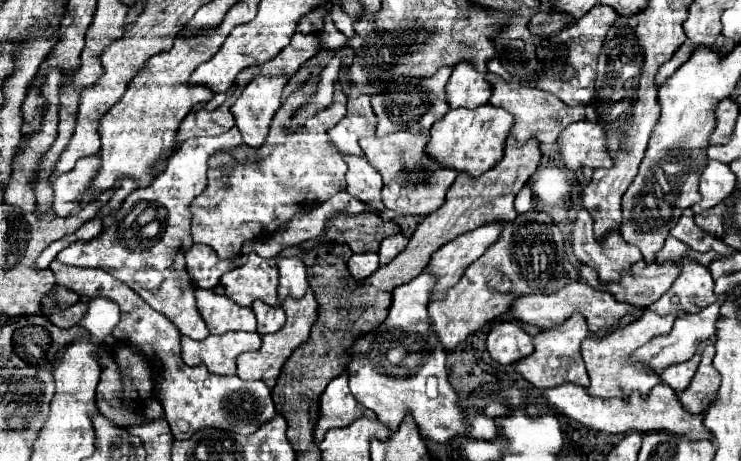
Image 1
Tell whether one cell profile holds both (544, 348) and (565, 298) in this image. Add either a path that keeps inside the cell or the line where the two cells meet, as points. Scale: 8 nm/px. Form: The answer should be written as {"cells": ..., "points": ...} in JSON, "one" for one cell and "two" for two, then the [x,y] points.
{"cells":"two","points":[[542,329],[555,328],[555,326],[566,322],[573,314],[581,313],[587,321],[589,332],[598,334],[602,331],[608,331]]}

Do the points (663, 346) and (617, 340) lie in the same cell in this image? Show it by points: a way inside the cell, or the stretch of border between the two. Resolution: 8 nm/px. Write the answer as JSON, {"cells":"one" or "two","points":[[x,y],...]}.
{"cells":"two","points":[[655,373],[646,367],[645,364],[630,363],[630,355],[641,346],[647,345],[653,338],[668,334],[668,331],[672,330],[675,321]]}

